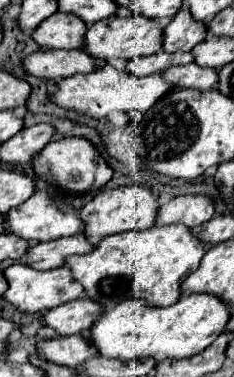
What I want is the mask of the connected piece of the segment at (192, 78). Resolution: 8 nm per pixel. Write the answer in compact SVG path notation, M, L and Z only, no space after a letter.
M197 63L171 67L163 71L165 81L169 81L175 89L197 89L197 91L209 91L217 83L217 71L199 67Z

